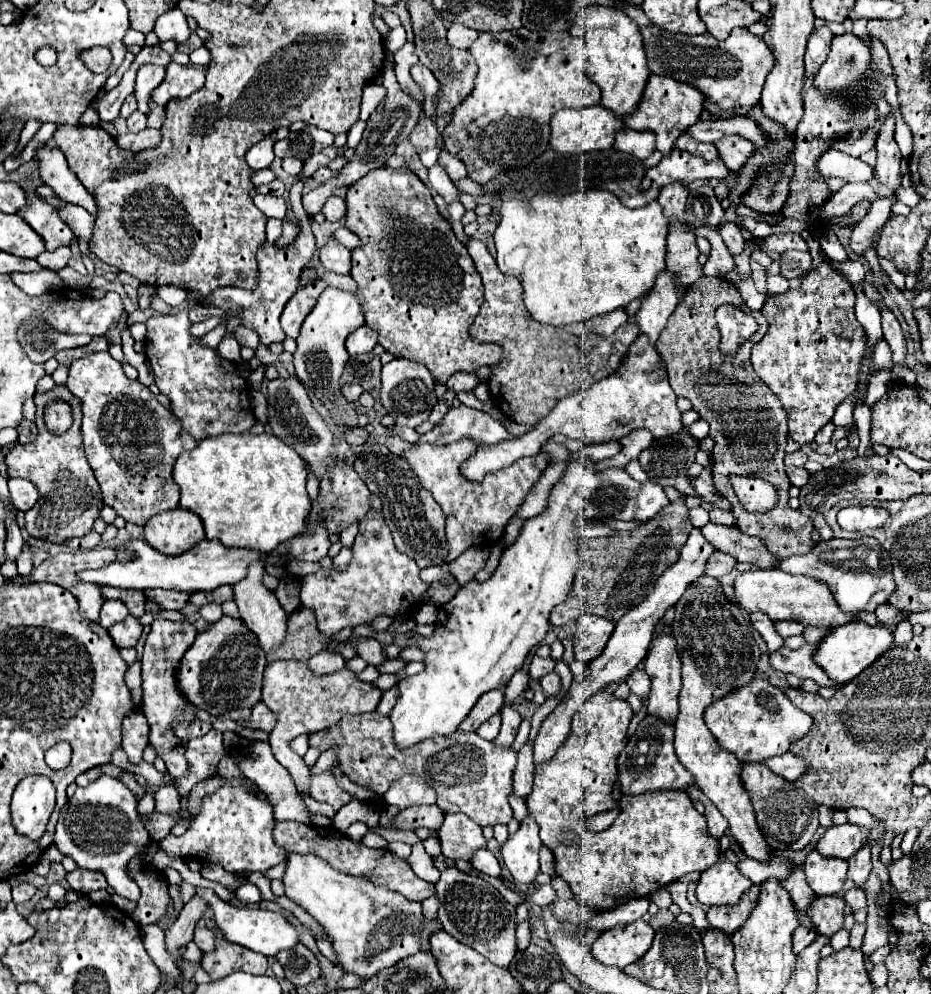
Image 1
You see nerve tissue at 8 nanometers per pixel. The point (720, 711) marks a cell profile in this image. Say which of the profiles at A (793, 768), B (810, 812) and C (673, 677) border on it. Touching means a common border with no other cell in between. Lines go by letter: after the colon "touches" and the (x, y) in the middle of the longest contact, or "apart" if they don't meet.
A: touches (776, 756)
B: touches (752, 762)
C: apart

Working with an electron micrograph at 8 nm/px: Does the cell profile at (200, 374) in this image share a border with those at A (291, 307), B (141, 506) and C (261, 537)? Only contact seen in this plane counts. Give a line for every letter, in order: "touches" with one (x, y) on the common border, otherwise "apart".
A: apart
B: touches (182, 425)
C: touches (224, 433)

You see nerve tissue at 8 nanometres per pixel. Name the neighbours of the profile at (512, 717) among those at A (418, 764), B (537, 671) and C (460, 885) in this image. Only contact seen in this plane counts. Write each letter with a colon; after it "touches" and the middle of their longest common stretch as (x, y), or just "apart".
A: touches (501, 746)
B: apart
C: apart

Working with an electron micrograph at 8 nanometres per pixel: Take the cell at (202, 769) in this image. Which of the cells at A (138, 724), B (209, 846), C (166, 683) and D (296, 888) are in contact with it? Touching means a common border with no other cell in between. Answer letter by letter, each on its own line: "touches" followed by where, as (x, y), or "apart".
A: apart
B: touches (219, 761)
C: touches (186, 761)
D: apart

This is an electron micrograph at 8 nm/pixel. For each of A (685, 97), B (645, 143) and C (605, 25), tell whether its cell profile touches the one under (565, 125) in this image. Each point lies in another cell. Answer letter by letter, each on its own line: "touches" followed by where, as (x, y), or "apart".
A: touches (621, 120)
B: touches (615, 135)
C: touches (609, 109)

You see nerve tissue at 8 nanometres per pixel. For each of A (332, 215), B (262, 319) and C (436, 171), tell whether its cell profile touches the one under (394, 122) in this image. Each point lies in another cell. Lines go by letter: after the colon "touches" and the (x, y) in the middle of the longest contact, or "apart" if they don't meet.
A: touches (325, 201)
B: touches (303, 207)
C: apart

